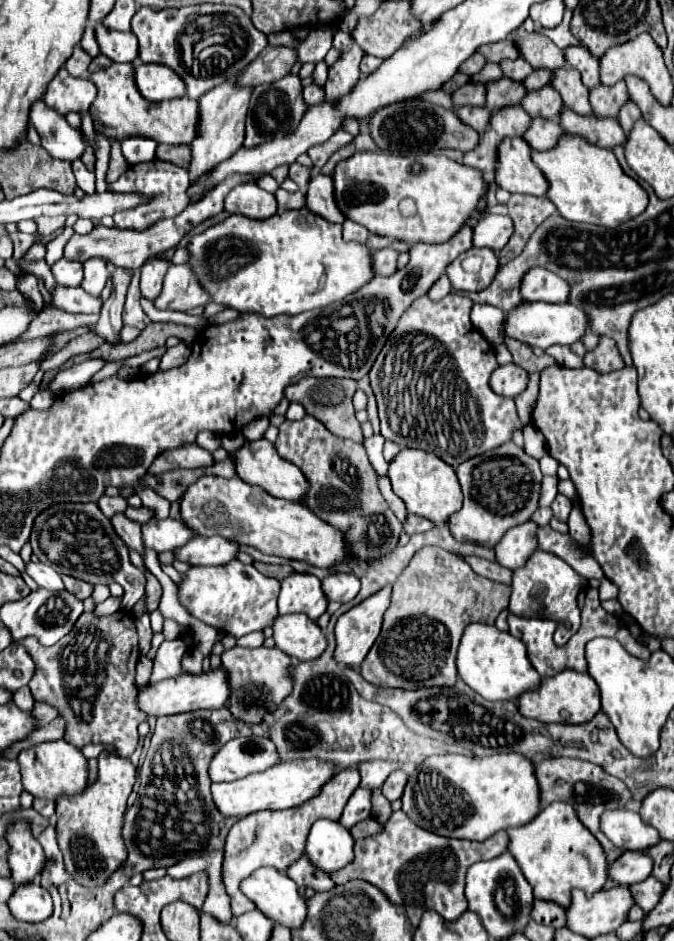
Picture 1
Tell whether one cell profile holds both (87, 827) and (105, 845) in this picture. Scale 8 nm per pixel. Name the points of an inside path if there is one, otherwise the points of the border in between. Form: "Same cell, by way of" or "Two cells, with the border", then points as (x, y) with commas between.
Same cell, by way of (99, 831)

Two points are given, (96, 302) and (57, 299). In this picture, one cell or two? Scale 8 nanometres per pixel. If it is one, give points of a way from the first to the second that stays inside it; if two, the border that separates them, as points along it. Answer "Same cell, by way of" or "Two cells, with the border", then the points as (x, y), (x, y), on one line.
Same cell, by way of (82, 308)

